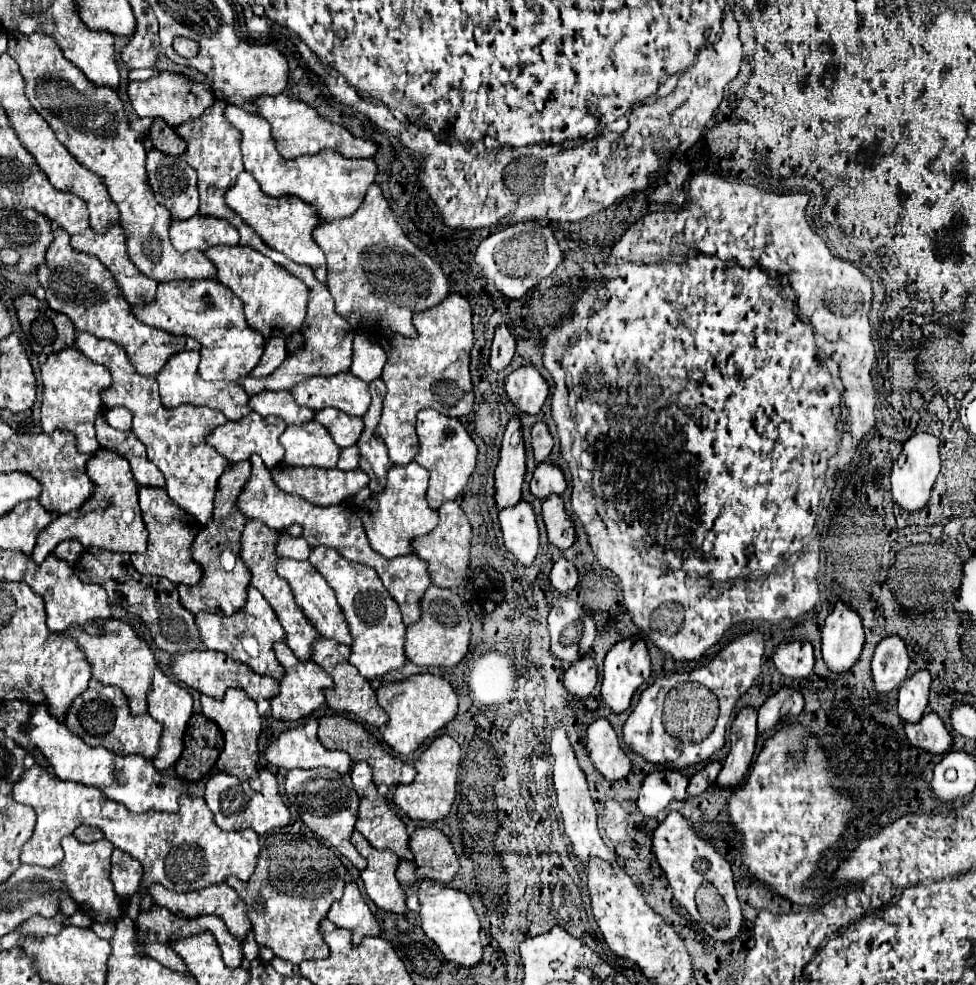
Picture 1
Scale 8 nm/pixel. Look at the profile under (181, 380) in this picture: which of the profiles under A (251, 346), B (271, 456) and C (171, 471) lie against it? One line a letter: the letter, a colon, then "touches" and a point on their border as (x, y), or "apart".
A: touches (211, 380)
B: touches (240, 419)
C: touches (160, 397)

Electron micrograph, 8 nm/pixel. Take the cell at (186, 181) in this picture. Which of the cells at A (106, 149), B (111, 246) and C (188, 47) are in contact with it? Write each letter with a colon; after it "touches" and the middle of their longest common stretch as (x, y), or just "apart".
A: touches (152, 189)
B: apart
C: apart

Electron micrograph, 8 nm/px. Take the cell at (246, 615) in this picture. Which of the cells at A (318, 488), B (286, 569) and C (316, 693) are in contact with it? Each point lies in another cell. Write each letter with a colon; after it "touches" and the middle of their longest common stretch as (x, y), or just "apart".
A: apart
B: apart
C: touches (277, 658)

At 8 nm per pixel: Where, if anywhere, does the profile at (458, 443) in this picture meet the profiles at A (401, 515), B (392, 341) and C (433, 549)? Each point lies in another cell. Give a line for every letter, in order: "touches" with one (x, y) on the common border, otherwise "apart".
A: touches (427, 486)
B: touches (416, 423)
C: touches (445, 501)

